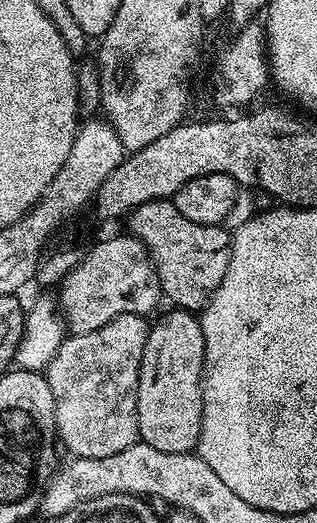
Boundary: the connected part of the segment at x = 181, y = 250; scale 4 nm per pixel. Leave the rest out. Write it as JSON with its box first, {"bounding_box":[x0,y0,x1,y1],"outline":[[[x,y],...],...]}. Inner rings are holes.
{"bounding_box":[127,199,233,313],"outline":[[[172,199],[143,202],[143,206],[129,213],[127,223],[128,231],[145,243],[149,257],[153,259],[162,297],[170,300],[173,308],[200,313],[227,273],[233,240],[230,229],[220,224],[200,224],[191,222],[191,218],[183,218],[183,214],[175,210]]]}

